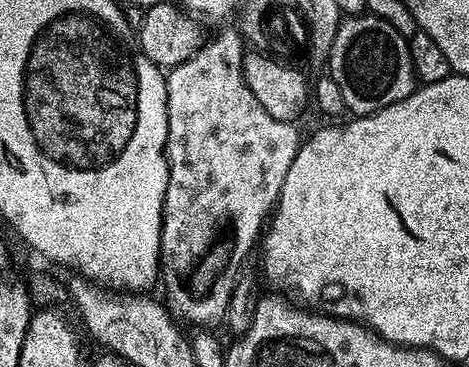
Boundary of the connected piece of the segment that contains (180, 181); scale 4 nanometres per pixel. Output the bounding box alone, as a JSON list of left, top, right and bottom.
[161,30,301,329]

